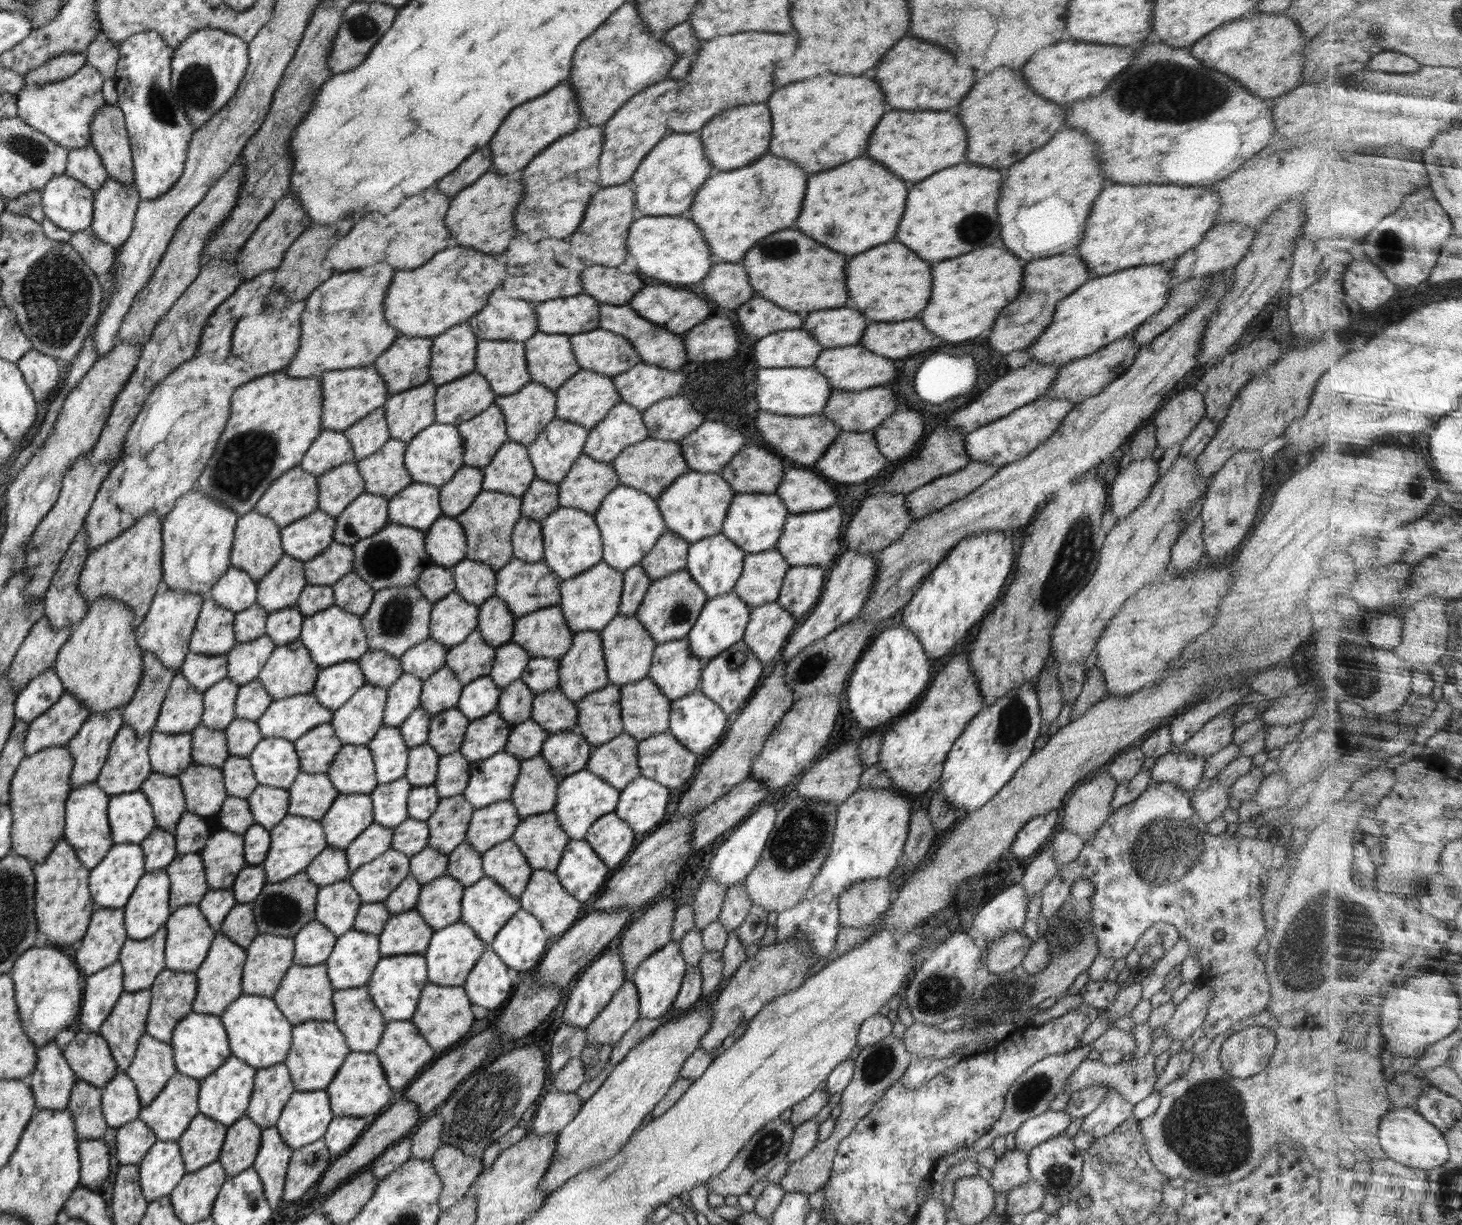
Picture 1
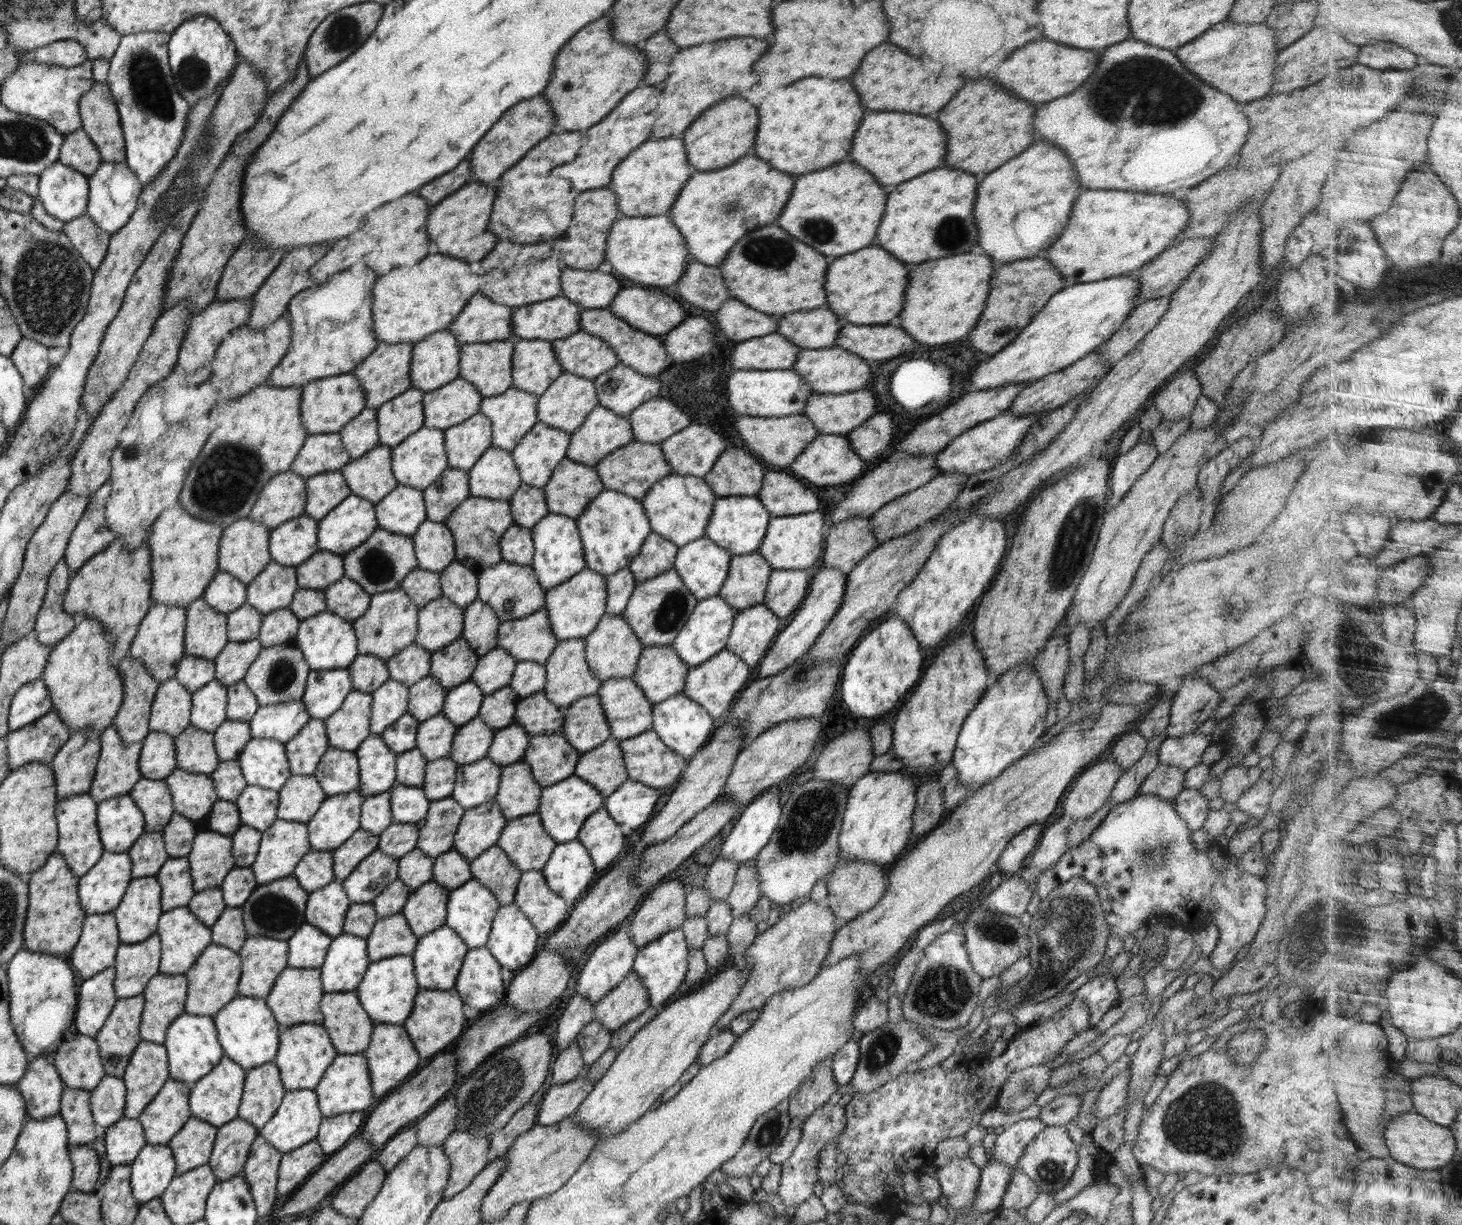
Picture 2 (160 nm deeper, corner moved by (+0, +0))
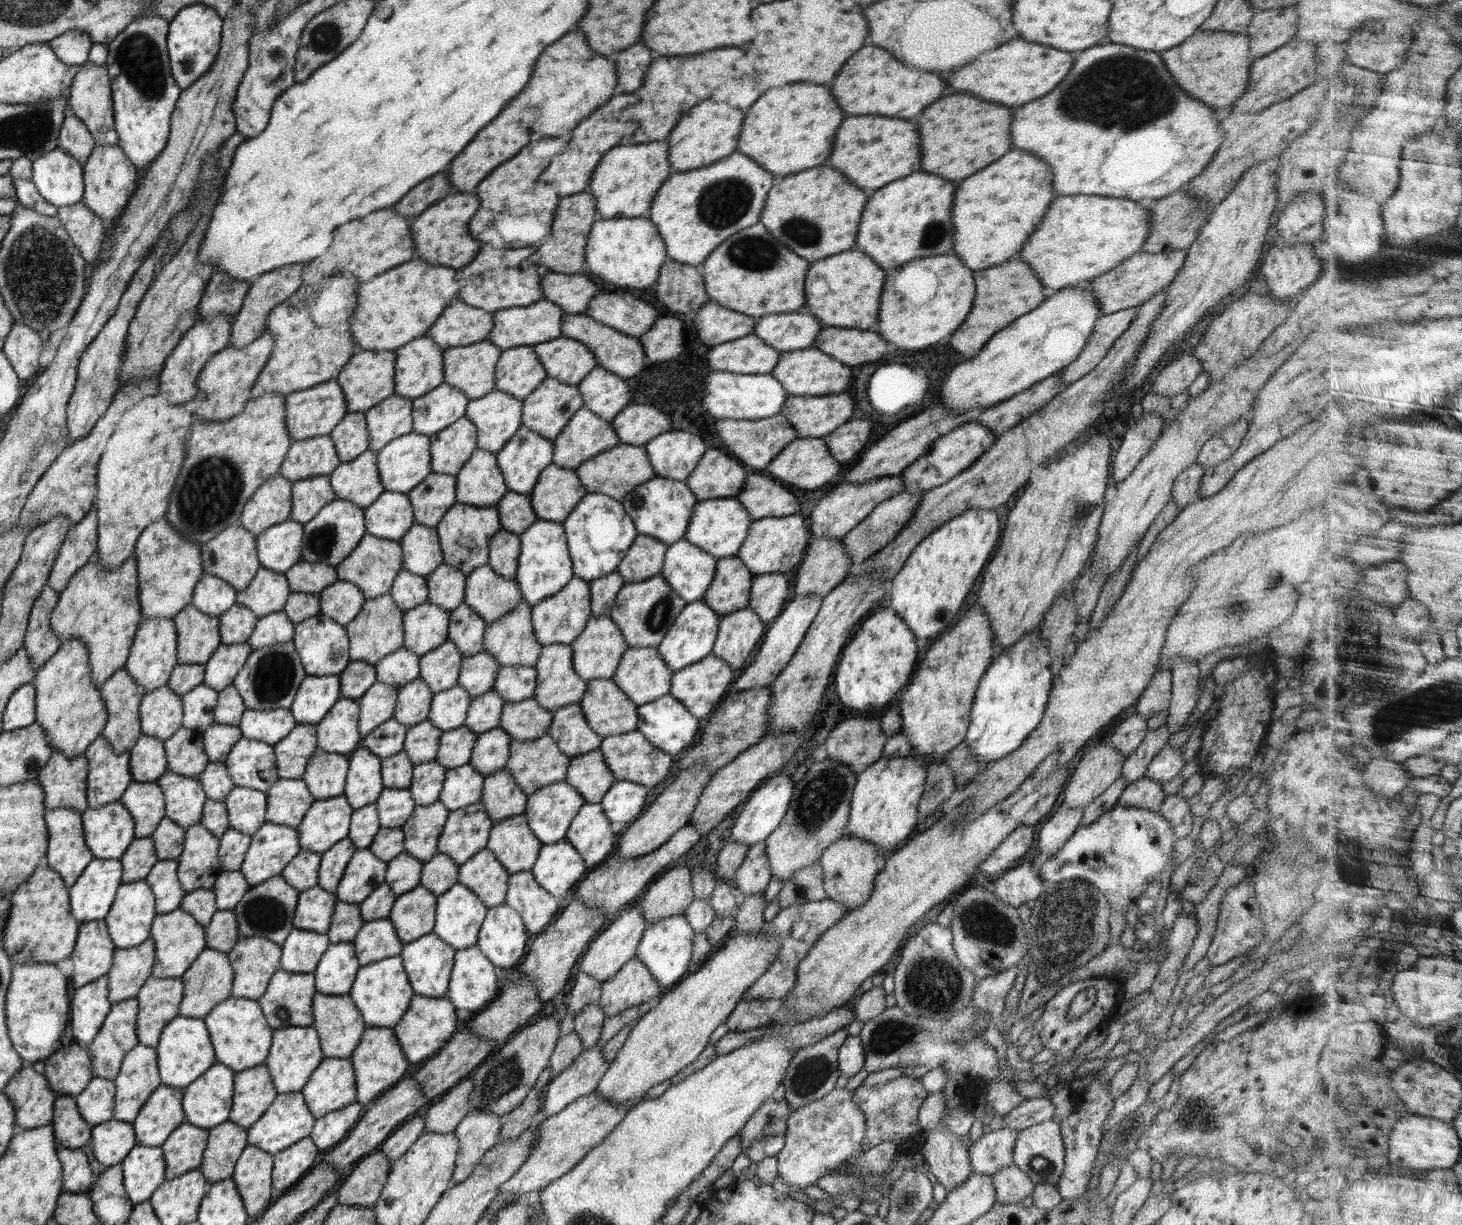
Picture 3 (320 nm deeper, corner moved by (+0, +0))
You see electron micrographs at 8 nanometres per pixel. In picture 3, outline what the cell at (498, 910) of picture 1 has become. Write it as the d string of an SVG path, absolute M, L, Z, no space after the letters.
M457 882L437 896L433 933L452 948L476 945L488 909L475 892Z

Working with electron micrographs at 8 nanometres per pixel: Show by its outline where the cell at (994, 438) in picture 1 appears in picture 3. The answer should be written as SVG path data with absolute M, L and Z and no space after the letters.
M974 420L966 421L958 428L953 428L952 431L932 442L928 452L919 456L901 472L902 479L904 479L904 488L906 488L905 492L920 493L920 491L946 484L946 482L950 481L954 476L960 475L960 472L974 463L991 446L996 437L989 428Z

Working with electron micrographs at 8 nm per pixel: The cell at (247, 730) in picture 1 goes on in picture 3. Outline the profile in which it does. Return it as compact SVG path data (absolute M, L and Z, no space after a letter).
M212 723L203 731L204 752L210 762L225 763L232 747L243 737L239 725Z

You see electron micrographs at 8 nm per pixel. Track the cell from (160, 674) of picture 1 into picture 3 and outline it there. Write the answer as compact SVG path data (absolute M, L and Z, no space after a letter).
M125 667L117 670L112 676L108 677L99 690L105 702L105 709L108 711L108 718L102 729L101 736L112 745L116 753L122 754L123 752L130 751L136 744L138 737L142 735L139 706L142 697L147 691L126 672Z

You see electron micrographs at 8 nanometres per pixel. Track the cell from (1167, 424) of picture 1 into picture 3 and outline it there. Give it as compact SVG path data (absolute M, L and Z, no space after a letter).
M1194 354L1174 357L1156 376L1152 392L1172 398L1186 390L1202 369L1200 360Z

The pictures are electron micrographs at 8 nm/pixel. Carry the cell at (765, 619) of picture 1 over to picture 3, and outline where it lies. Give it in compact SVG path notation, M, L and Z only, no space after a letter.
M748 608L728 613L720 619L720 629L711 654L724 659L732 670L742 672L757 650L767 627Z

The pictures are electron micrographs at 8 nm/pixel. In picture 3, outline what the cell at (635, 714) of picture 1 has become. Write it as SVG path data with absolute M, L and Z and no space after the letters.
M611 679L588 680L587 691L579 702L590 728L602 737L623 735L637 730L637 704Z

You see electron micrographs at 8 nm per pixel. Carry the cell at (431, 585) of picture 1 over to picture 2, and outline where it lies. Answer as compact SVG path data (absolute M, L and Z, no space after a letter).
M422 568L411 570L401 582L401 589L415 602L418 609L441 596L440 575Z

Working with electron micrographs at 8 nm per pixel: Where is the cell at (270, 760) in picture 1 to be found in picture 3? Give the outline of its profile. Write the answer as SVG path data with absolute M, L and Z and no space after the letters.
M242 737L225 765L235 786L265 792L279 779L273 745L261 740Z

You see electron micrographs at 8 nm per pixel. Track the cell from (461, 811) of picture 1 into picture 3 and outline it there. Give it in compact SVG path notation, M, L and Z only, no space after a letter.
M440 800L428 806L416 805L410 818L401 826L404 831L404 850L420 862L428 862L438 853L438 837L450 810Z

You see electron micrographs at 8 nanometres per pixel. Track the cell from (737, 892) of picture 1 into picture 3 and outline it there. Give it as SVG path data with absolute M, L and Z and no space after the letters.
M766 843L753 844L736 871L732 884L741 898L763 893L773 877L766 854Z

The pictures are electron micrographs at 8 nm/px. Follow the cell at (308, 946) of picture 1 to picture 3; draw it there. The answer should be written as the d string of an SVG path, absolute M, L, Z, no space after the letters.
M294 927L281 946L281 969L294 973L314 973L328 945L327 933Z

